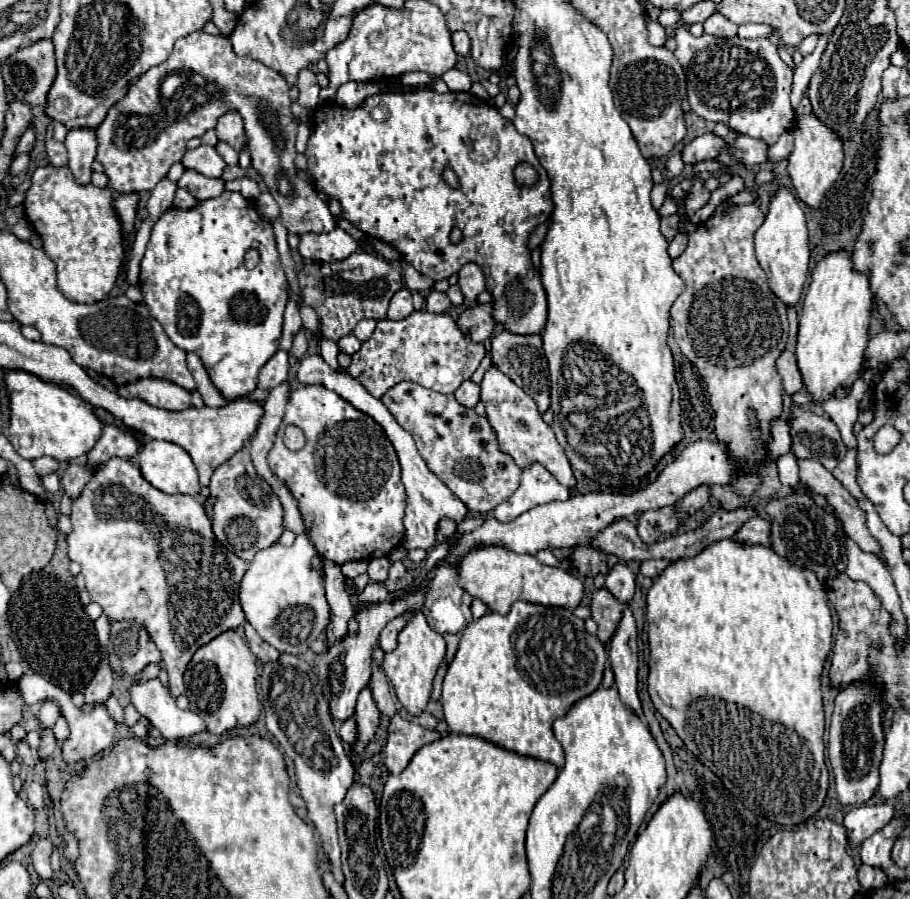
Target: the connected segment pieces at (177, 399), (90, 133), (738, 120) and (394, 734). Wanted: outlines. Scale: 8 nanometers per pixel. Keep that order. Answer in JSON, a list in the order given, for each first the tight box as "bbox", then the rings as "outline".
[{"bbox":[117,379,191,411],"outline":[[[139,379],[135,383],[119,387],[117,393],[121,397],[139,397],[153,407],[169,411],[183,411],[191,405],[191,393],[167,379]]]},{"bbox":[65,129,97,185],"outline":[[[73,129],[65,139],[69,151],[69,169],[73,171],[75,183],[89,185],[91,183],[91,165],[97,155],[97,139],[93,129]]]},{"bbox":[675,27,795,145],"outline":[[[681,27],[675,31],[675,41],[675,57],[687,75],[689,105],[699,117],[727,123],[733,131],[763,139],[769,145],[791,129],[795,119],[789,105],[793,71],[781,61],[775,39],[719,39],[707,33],[693,37],[689,29]]]},{"bbox":[385,715,441,775],"outline":[[[395,715],[391,719],[389,725],[389,737],[387,737],[387,745],[385,745],[385,765],[389,769],[389,773],[397,775],[401,773],[407,763],[411,761],[411,757],[423,747],[429,745],[433,741],[437,741],[441,737],[439,731],[431,731],[431,729],[423,729],[419,725],[413,725],[405,719],[401,719],[399,715]]]}]

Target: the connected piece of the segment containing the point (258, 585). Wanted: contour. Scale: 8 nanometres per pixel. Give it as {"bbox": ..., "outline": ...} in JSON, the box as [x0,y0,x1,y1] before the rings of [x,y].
{"bbox":[239,533,331,653],"outline":[[[301,533],[291,547],[275,543],[259,551],[241,581],[239,601],[247,621],[269,645],[281,653],[307,653],[313,641],[327,629],[331,621],[331,607],[325,599],[323,575],[311,565],[311,561],[313,543],[307,533]]]}

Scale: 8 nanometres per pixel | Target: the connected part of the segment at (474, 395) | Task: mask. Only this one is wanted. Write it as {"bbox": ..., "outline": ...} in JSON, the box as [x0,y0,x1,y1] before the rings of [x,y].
{"bbox":[455,381,479,407],"outline":[[[465,381],[457,391],[455,391],[455,399],[463,405],[463,407],[475,407],[479,403],[479,385],[475,385],[473,381]]]}

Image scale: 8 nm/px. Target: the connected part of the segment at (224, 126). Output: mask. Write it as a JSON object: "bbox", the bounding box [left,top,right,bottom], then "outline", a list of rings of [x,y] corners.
{"bbox":[215,111,245,151],"outline":[[[229,111],[229,113],[221,115],[221,119],[217,121],[215,131],[217,131],[219,141],[229,143],[237,151],[243,149],[243,145],[245,145],[245,131],[243,131],[243,119],[241,119],[241,115],[237,111]]]}

